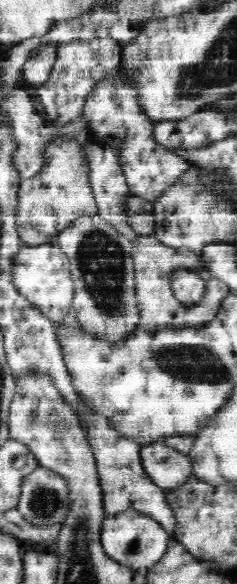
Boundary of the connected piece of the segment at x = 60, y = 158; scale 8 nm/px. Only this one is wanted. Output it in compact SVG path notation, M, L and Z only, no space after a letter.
M62 138L56 144L46 148L46 166L42 172L29 179L23 179L19 184L18 212L32 212L38 206L48 206L56 212L56 232L63 232L80 218L92 218L99 214L94 193L89 188L87 180L87 164L83 160L83 152L73 140Z

